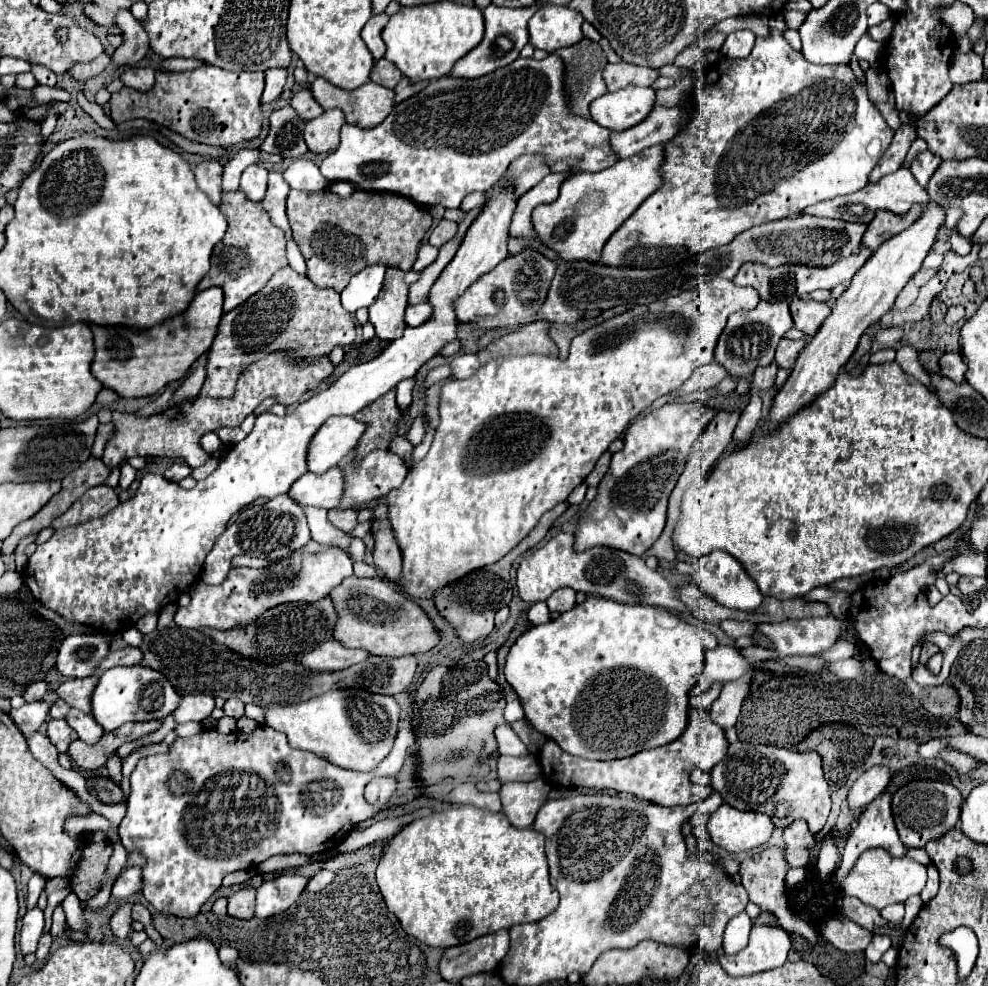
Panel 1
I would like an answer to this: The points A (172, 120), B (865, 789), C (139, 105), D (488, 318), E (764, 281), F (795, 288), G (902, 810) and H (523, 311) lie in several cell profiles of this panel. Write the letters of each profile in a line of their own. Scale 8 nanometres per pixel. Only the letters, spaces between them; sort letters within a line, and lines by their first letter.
A C
B
D H
E F
G

